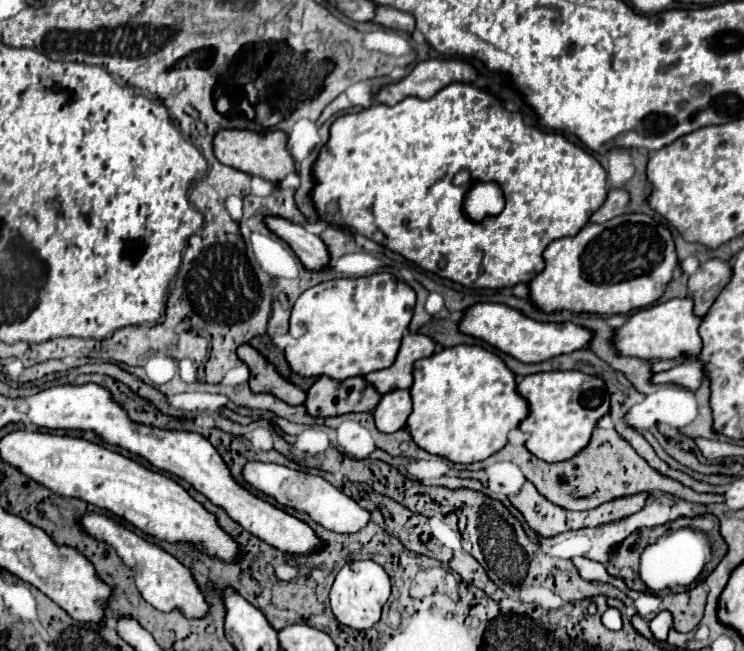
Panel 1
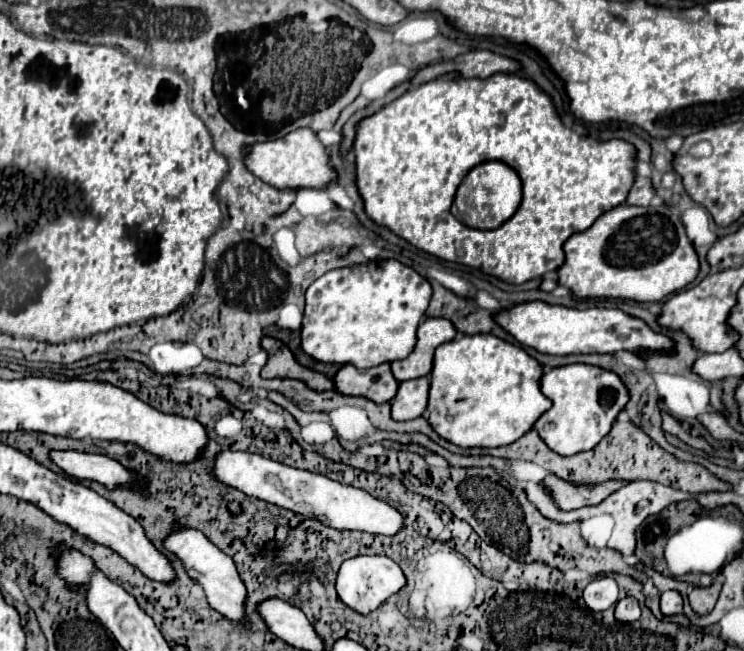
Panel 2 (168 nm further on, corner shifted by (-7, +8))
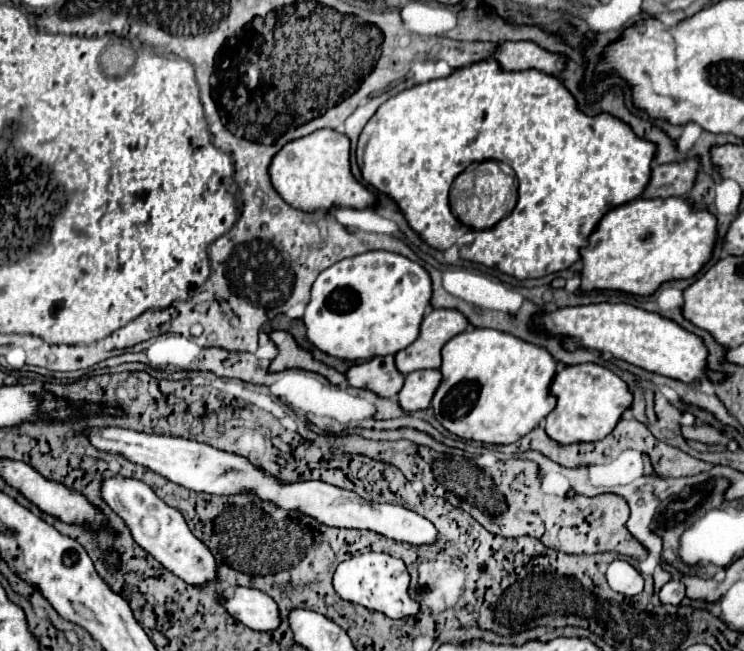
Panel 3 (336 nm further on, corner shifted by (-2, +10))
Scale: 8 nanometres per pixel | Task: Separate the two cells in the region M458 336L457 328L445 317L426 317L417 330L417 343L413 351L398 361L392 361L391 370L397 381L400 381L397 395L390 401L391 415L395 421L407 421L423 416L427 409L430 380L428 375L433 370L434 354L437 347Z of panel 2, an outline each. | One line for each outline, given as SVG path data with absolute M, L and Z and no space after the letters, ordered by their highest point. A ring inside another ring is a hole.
M426 317L417 330L417 343L413 351L398 361L392 361L391 370L397 381L410 381L428 376L433 370L437 347L458 336L457 328L445 317Z
M428 376L400 382L397 395L390 401L395 421L407 421L423 416L427 409L430 380Z

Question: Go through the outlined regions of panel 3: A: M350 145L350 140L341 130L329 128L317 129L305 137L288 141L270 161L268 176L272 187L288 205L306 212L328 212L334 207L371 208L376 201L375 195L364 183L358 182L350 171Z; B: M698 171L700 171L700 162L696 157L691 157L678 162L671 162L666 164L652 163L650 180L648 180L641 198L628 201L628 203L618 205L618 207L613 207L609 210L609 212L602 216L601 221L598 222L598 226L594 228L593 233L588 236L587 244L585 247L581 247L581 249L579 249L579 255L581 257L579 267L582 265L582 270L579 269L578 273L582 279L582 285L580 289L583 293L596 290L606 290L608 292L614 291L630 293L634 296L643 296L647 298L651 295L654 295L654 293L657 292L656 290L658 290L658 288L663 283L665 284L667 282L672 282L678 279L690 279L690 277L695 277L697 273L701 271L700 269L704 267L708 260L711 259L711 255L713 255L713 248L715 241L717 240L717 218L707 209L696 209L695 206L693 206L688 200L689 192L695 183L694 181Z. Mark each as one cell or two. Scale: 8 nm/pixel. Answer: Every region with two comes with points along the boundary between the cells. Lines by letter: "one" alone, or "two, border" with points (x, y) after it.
A: one
B: two, border (687, 197), (663, 197), (640, 198)

